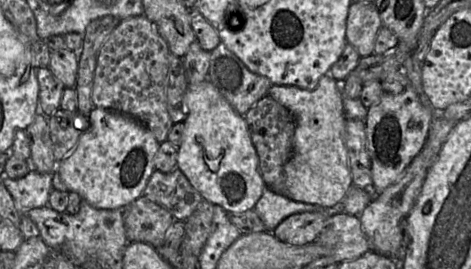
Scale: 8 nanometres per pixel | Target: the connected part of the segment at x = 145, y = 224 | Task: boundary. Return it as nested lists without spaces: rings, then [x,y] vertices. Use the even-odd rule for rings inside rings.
[[[144,195],[122,211],[128,242],[144,242],[153,247],[164,244],[166,232],[175,221],[166,208]]]

